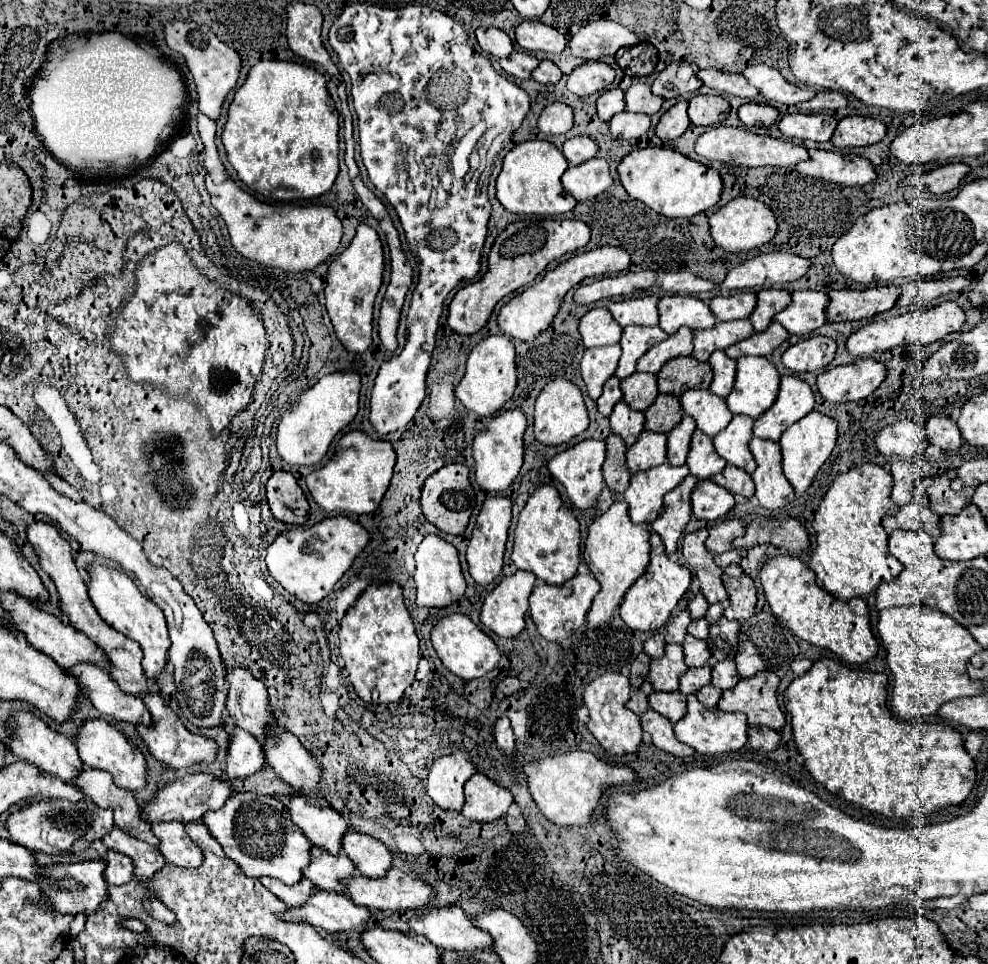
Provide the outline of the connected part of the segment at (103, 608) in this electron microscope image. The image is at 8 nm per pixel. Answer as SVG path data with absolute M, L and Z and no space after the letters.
M90 565L88 573L90 573L88 593L90 593L90 599L92 599L98 615L108 625L112 625L116 631L120 631L126 637L140 643L140 647L144 651L144 659L142 659L144 673L148 679L156 681L168 663L168 647L170 647L166 619L164 619L162 609L158 609L158 605L154 601L150 601L136 587L136 583L120 569L108 569L104 565Z

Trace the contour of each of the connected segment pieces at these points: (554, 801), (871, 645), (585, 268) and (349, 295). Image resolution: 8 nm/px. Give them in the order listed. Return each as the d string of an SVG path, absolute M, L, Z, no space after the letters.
M568 751L554 757L536 759L524 765L524 773L528 777L530 795L536 801L538 809L542 809L542 813L550 821L564 827L586 825L590 821L594 807L600 803L602 793L610 785L616 785L622 781L632 783L636 779L636 773L630 767L612 767L586 751Z
M784 555L770 559L760 569L760 583L772 615L784 619L790 631L800 639L808 641L810 645L830 649L848 663L866 663L876 655L878 643L868 625L868 605L862 599L852 599L844 603L826 593L816 583L816 575L806 565L802 565L800 559Z
M598 247L594 251L574 255L572 259L560 263L556 269L548 271L540 283L528 287L524 293L520 293L514 299L510 299L500 309L498 325L500 325L500 329L502 329L502 333L506 337L514 337L514 339L520 339L520 341L532 341L532 339L536 339L542 331L546 331L552 325L564 295L574 285L578 285L586 277L602 277L606 273L624 271L628 265L630 265L630 255L624 249L618 249L618 247Z
M358 225L352 243L330 263L326 275L326 309L334 325L336 337L348 351L364 353L372 343L372 311L374 299L382 285L384 251L378 233L370 225Z

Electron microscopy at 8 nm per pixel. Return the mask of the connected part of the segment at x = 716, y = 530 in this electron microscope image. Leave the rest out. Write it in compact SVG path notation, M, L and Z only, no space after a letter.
M726 519L716 523L714 527L708 529L708 539L704 541L706 549L714 555L722 553L722 551L730 551L732 549L732 541L736 537L744 535L744 525L738 519Z

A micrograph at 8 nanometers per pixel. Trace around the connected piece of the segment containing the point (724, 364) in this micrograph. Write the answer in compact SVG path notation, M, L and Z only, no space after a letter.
M722 349L714 351L708 361L710 361L712 371L714 371L714 379L712 379L710 391L716 393L718 397L726 399L730 395L734 379L736 379L736 361L730 359Z

